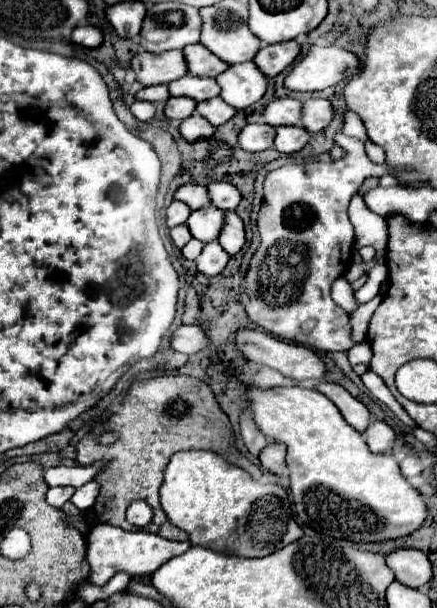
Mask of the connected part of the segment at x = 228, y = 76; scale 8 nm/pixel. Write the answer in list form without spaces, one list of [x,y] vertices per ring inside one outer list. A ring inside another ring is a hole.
[[[255,62],[233,64],[215,80],[221,86],[221,98],[239,110],[245,110],[261,100],[269,86],[267,76],[263,76]]]

